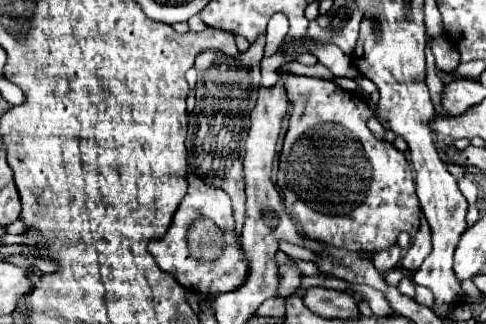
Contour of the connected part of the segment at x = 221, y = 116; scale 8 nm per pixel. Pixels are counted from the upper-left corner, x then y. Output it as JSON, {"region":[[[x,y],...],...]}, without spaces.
{"region":[[[265,34],[259,36],[247,52],[239,56],[227,56],[221,52],[205,50],[195,58],[197,70],[197,92],[195,110],[189,114],[187,132],[187,164],[189,170],[197,172],[201,180],[225,190],[233,202],[233,214],[237,222],[237,236],[245,218],[245,178],[243,178],[243,156],[245,138],[251,126],[251,110],[257,102],[257,90],[261,86],[259,62],[263,58]]]}

